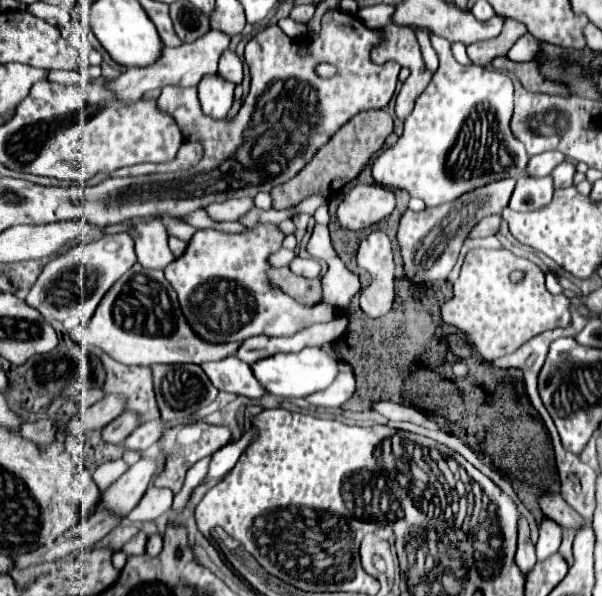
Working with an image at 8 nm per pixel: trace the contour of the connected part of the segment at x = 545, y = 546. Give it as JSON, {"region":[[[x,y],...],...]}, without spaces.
{"region":[[[543,519],[539,525],[539,541],[537,541],[537,559],[547,559],[557,553],[561,545],[561,527],[551,519]]]}

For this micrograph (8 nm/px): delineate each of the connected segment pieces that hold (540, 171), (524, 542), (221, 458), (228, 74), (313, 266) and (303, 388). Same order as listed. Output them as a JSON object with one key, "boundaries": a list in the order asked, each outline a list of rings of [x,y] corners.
{"boundaries":[[[[549,151],[549,153],[539,153],[535,157],[531,157],[529,161],[529,167],[527,167],[527,173],[531,175],[537,175],[537,177],[545,177],[549,175],[559,163],[563,163],[567,157],[561,155],[559,151]]],[[[519,517],[519,541],[517,541],[517,565],[523,573],[527,573],[535,565],[535,545],[529,539],[529,525],[525,517]]],[[[247,429],[239,441],[229,443],[229,445],[221,447],[217,453],[213,453],[213,459],[211,459],[211,467],[209,467],[209,475],[207,475],[207,479],[223,477],[225,473],[229,473],[229,469],[237,463],[241,451],[245,451],[247,443],[251,443],[251,437],[253,437],[253,431]]],[[[225,49],[219,59],[219,75],[223,75],[225,79],[231,79],[233,83],[241,83],[241,79],[243,79],[241,59],[229,49]]],[[[295,257],[291,263],[289,263],[289,269],[295,273],[295,275],[301,275],[301,277],[319,277],[319,263],[315,259],[301,259],[301,257]]],[[[303,347],[299,353],[275,353],[253,363],[251,371],[261,387],[277,397],[307,397],[331,385],[331,381],[339,373],[337,361],[331,359],[321,347]]]]}

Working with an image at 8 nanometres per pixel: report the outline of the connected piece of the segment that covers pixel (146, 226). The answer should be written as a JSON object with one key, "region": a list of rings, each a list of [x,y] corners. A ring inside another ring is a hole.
{"region":[[[161,219],[137,223],[137,227],[129,233],[135,239],[135,253],[145,269],[165,269],[171,261],[175,261],[175,255],[167,245],[169,233]]]}

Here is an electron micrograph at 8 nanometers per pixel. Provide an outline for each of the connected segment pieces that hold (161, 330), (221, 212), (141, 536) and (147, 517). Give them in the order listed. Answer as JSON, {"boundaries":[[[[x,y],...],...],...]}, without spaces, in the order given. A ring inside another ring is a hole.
{"boundaries":[[[[135,263],[131,267],[129,273],[125,273],[101,299],[93,319],[85,325],[85,329],[81,329],[81,337],[79,341],[85,341],[93,347],[99,347],[103,353],[107,353],[111,359],[129,365],[129,367],[149,367],[155,363],[195,363],[201,365],[205,361],[219,361],[223,357],[233,355],[241,343],[227,343],[227,345],[211,345],[205,343],[201,339],[197,339],[197,335],[193,335],[193,331],[189,331],[189,325],[185,323],[185,317],[181,315],[179,303],[177,303],[177,295],[175,291],[169,287],[167,279],[163,277],[163,271],[145,271],[139,263]]],[[[229,199],[225,203],[213,203],[205,207],[205,211],[213,221],[237,221],[251,209],[251,205],[253,199]]],[[[139,531],[131,541],[127,541],[121,551],[127,555],[143,555],[145,553],[145,543],[147,543],[147,535],[143,531]]],[[[151,485],[145,491],[143,499],[137,503],[137,507],[127,515],[127,519],[139,521],[139,523],[153,521],[171,509],[171,501],[173,501],[173,493],[169,489],[157,489]]]]}

